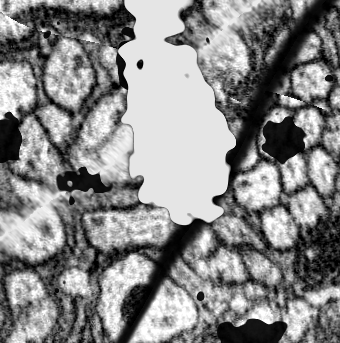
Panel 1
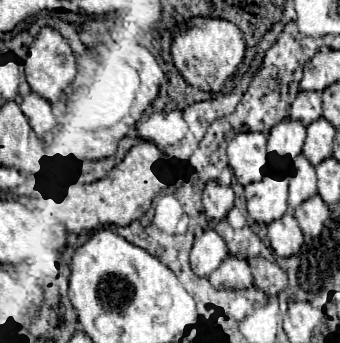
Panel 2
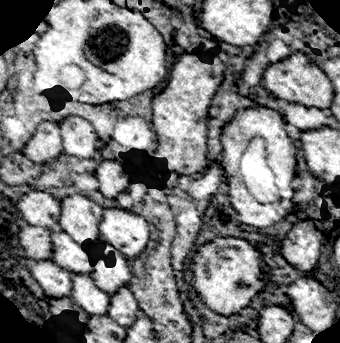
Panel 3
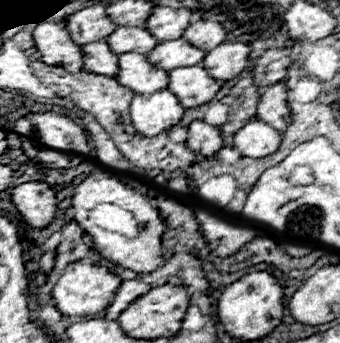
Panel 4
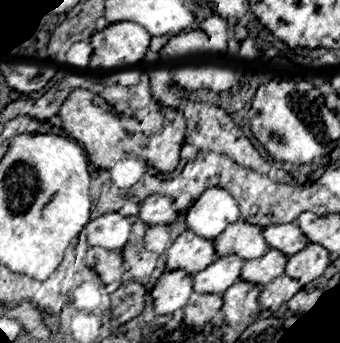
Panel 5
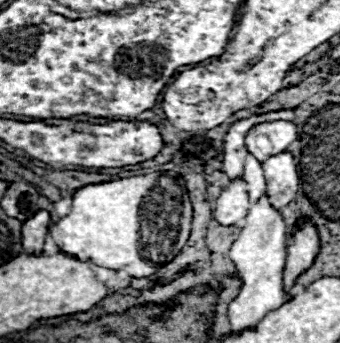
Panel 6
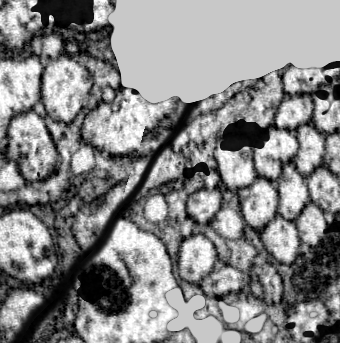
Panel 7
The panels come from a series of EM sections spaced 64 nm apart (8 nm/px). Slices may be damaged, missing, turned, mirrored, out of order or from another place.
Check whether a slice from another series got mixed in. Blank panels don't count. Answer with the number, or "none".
6

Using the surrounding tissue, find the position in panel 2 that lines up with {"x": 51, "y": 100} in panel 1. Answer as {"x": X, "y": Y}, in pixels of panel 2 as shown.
{"x": 30, "y": 89}

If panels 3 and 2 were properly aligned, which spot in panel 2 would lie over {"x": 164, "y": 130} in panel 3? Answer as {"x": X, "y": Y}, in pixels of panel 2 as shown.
{"x": 144, "y": 195}

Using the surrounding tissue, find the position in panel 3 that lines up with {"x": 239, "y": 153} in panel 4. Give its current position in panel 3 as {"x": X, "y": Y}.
{"x": 96, "y": 139}

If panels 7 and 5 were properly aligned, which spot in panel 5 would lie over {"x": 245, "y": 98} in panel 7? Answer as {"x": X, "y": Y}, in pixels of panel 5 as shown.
{"x": 265, "y": 189}

